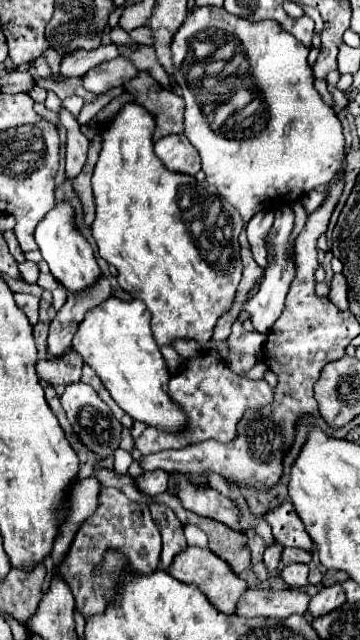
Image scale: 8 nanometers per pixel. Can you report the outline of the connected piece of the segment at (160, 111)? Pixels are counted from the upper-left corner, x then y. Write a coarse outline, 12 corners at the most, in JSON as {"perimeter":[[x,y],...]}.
{"perimeter":[[149,73],[123,87],[155,117],[153,141],[183,133],[183,99]]}

